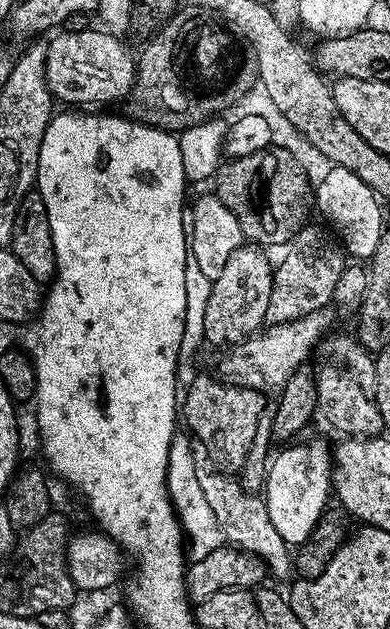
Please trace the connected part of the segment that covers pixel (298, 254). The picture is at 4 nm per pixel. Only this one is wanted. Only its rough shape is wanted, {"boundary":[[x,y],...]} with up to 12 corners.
{"boundary":[[303,225],[277,262],[268,317],[299,321],[333,302],[344,268],[329,228]]}

